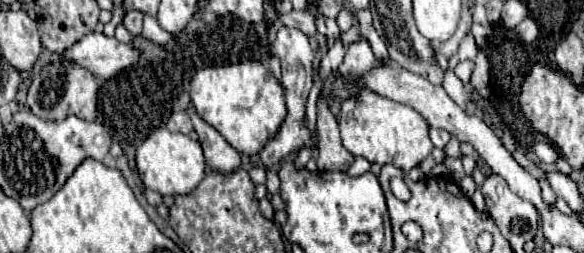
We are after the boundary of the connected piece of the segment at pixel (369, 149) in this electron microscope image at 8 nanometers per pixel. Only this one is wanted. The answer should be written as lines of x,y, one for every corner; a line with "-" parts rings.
368,90
360,92
356,98
350,98
348,102
342,102
338,124
340,124
342,144
350,154
362,156
368,162
376,162
380,166
394,164
406,174
412,168
420,166
420,162
426,156
430,156
434,148
428,138
428,122
424,122
424,118
416,114
416,110
412,110
406,104
380,98
378,94
372,94

